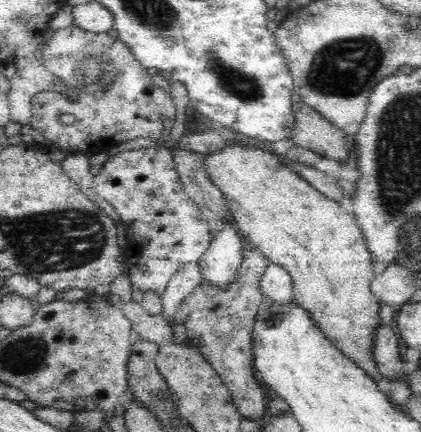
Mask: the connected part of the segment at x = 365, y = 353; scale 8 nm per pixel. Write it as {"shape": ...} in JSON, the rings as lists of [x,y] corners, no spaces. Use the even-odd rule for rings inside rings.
{"shape":[[[232,142],[217,152],[204,155],[203,165],[213,184],[224,194],[232,222],[245,243],[290,274],[296,304],[308,312],[323,335],[345,357],[354,361],[373,381],[383,379],[373,360],[374,335],[382,323],[379,316],[382,305],[371,292],[371,283],[378,271],[354,212],[348,205],[328,199],[296,171],[282,165],[275,153],[258,146]]]}

